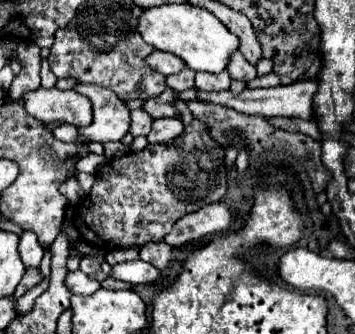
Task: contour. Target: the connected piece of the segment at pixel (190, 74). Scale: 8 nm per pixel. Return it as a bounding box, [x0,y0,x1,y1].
[167,68,195,92]

